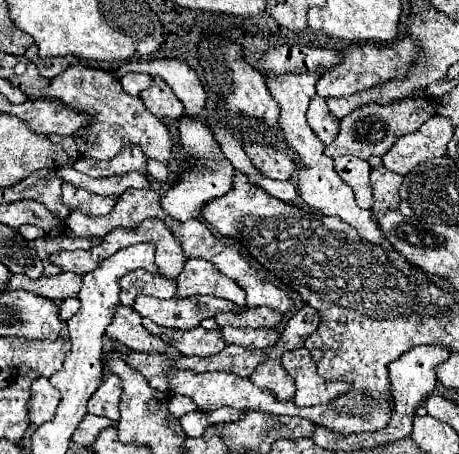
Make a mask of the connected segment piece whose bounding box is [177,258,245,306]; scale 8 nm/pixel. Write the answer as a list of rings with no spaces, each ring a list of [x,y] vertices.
[[[191,258],[177,276],[177,296],[187,298],[193,294],[213,294],[235,304],[245,306],[245,292],[231,278],[221,274],[215,264],[201,258]]]

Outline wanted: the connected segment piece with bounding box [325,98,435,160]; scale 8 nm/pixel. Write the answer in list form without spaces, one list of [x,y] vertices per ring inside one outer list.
[[[407,98],[393,102],[389,106],[361,106],[353,110],[349,116],[345,116],[339,124],[337,138],[325,148],[325,154],[329,158],[339,158],[345,154],[357,156],[361,160],[369,160],[371,156],[385,156],[389,148],[409,132],[415,132],[421,128],[423,122],[427,122],[435,114],[435,104],[431,104],[431,98]]]

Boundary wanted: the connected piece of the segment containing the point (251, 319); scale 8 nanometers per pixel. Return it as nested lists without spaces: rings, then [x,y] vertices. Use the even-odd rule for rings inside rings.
[[[247,308],[245,312],[223,312],[215,316],[217,326],[233,326],[233,328],[271,328],[275,330],[281,324],[283,316],[277,312],[269,312],[269,308]]]

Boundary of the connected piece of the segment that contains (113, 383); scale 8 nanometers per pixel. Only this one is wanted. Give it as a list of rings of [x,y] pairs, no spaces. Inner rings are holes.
[[[114,374],[110,375],[101,383],[97,392],[91,396],[91,400],[87,402],[87,412],[89,414],[97,414],[97,416],[105,416],[111,420],[119,420],[119,396],[122,394],[122,382],[120,378]]]

